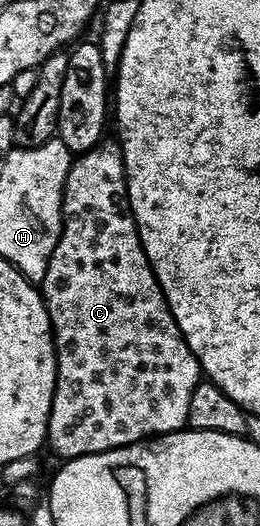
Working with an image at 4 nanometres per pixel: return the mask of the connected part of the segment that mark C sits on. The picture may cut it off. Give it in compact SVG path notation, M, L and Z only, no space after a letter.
M99 143L86 153L77 154L70 162L68 179L64 183L62 192L62 234L48 259L48 271L40 283L42 301L46 305L50 320L50 330L54 332L54 353L58 357L52 407L46 428L46 441L62 456L62 459L103 453L125 445L136 445L139 441L153 439L163 433L177 433L187 428L188 403L192 400L192 391L198 386L200 380L196 355L182 338L180 327L168 307L164 291L140 243L138 228L130 210L130 196L126 190L126 168L122 162L121 148L117 144L106 144Z

